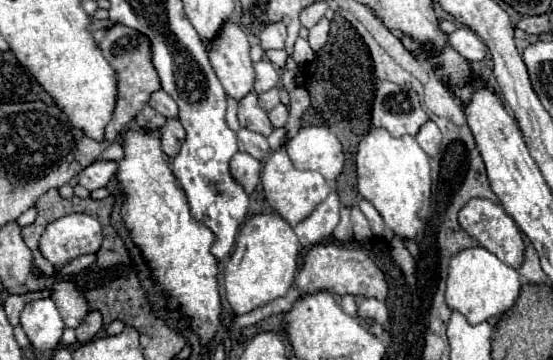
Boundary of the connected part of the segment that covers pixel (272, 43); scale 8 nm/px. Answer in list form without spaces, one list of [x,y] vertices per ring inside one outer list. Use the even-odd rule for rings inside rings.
[[[267,23],[265,29],[261,31],[261,47],[267,49],[283,49],[287,37],[287,27],[285,23]]]

